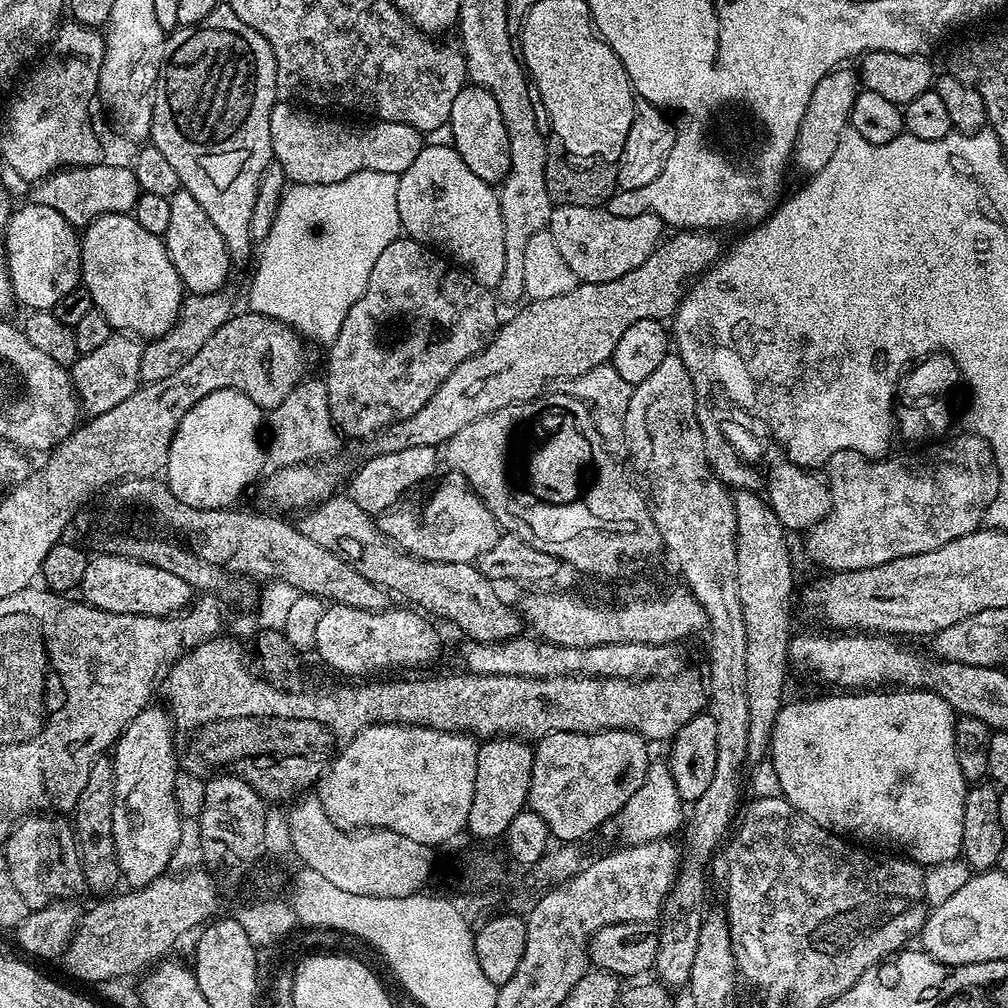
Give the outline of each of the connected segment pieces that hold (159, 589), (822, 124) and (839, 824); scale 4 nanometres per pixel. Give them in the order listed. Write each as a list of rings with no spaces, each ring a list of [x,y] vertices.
[[[107,554],[93,555],[86,566],[86,574],[82,578],[79,591],[84,592],[83,599],[94,608],[118,614],[142,614],[143,616],[175,616],[187,608],[194,599],[194,590],[182,578],[169,574],[167,570],[157,570],[154,566],[146,566],[142,562],[134,562],[130,558],[109,556]]]
[[[841,66],[826,74],[818,86],[814,86],[814,94],[810,94],[810,106],[806,106],[806,114],[802,118],[802,126],[798,126],[795,167],[800,167],[807,174],[815,174],[834,158],[834,150],[838,150],[838,142],[846,134],[852,118],[852,107],[858,91],[858,76],[848,66]]]
[[[864,690],[859,694],[836,694],[840,696],[824,696],[821,700],[796,700],[785,703],[781,708],[776,724],[772,728],[772,746],[770,749],[770,759],[774,770],[778,770],[778,782],[780,783],[780,795],[790,802],[790,806],[794,806],[794,810],[798,810],[806,818],[810,818],[810,822],[814,822],[819,828],[825,828],[827,832],[834,832],[838,836],[851,838],[856,842],[863,842],[868,844],[885,844],[885,849],[895,849],[899,855],[914,861],[921,866],[933,866],[935,864],[950,862],[957,859],[961,855],[960,847],[962,846],[962,810],[964,809],[964,799],[969,790],[969,785],[964,779],[962,770],[958,766],[958,754],[954,750],[954,730],[956,729],[956,722],[958,719],[957,713],[953,712],[951,706],[947,704],[942,698],[938,698],[938,694],[933,692],[921,692],[919,690]]]

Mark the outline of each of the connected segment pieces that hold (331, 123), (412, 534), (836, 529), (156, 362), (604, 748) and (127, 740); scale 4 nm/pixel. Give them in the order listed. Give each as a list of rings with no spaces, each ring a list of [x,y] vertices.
[[[277,102],[270,114],[270,138],[272,139],[272,154],[275,163],[282,166],[285,177],[292,184],[333,184],[342,182],[359,172],[381,172],[382,174],[394,174],[399,176],[401,172],[418,158],[425,145],[425,137],[414,126],[406,126],[389,120],[377,120],[375,122],[360,122],[364,124],[352,124],[347,128],[336,120],[331,120],[331,115],[316,114],[311,120],[303,107],[292,102]]]
[[[451,479],[437,486],[436,493],[425,502],[424,509],[417,516],[389,510],[379,517],[381,530],[403,552],[430,562],[470,564],[479,561],[480,556],[500,540],[502,529],[484,501],[463,480]]]
[[[971,434],[963,435],[944,441],[941,439],[925,447],[924,468],[884,464],[888,462],[857,452],[835,452],[826,465],[826,483],[832,492],[832,508],[828,516],[807,533],[809,558],[828,568],[824,570],[829,573],[862,570],[894,562],[894,558],[933,552],[938,550],[938,546],[946,546],[946,542],[954,542],[954,538],[977,531],[984,524],[990,502],[994,502],[998,494],[1000,471],[987,442]]]
[[[221,290],[214,294],[202,294],[201,296],[185,295],[184,303],[180,305],[180,317],[177,318],[172,328],[165,336],[149,339],[143,345],[142,366],[140,367],[141,381],[170,378],[170,374],[174,374],[182,366],[186,366],[186,362],[190,362],[190,358],[194,358],[194,354],[198,354],[198,350],[202,350],[202,346],[206,346],[206,342],[210,342],[214,332],[234,314],[232,300],[226,293],[227,291]]]
[[[610,730],[609,732],[559,732],[543,736],[535,745],[532,757],[534,770],[530,778],[527,807],[546,822],[549,833],[560,842],[580,842],[583,836],[600,828],[608,819],[619,817],[620,812],[638,794],[642,782],[648,777],[649,741],[637,732]]]
[[[149,706],[144,708],[124,728],[123,734],[114,745],[114,846],[123,883],[129,889],[141,888],[154,878],[165,875],[169,871],[174,850],[178,846],[181,817],[175,804],[175,778],[178,773],[176,758],[176,741],[172,721],[163,707]]]

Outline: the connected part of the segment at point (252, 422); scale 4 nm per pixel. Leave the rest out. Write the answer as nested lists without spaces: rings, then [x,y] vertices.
[[[214,390],[214,394],[206,394],[178,422],[178,430],[168,447],[166,483],[174,498],[202,510],[233,507],[235,500],[261,479],[266,468],[260,424],[262,428],[262,409],[250,402],[246,394],[238,390]]]

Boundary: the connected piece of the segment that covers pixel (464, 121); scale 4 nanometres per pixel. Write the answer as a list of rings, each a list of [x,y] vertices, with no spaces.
[[[469,83],[454,98],[454,106],[450,106],[450,118],[447,124],[453,128],[453,142],[451,147],[482,178],[482,182],[493,186],[504,183],[506,174],[510,170],[510,138],[506,130],[506,122],[502,122],[502,110],[498,110],[498,102],[494,102],[494,94],[490,90],[479,88]]]

